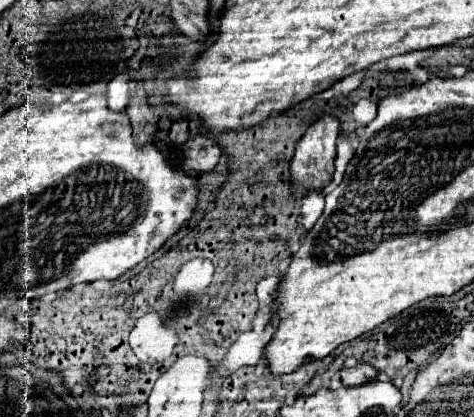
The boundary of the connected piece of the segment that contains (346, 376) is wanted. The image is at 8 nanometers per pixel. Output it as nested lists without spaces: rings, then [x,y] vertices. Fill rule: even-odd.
[[[361,362],[361,364],[353,366],[353,368],[343,368],[339,374],[341,374],[343,384],[349,386],[349,388],[353,388],[353,386],[361,386],[361,384],[367,384],[367,382],[375,380],[379,372],[377,372],[375,366]]]

